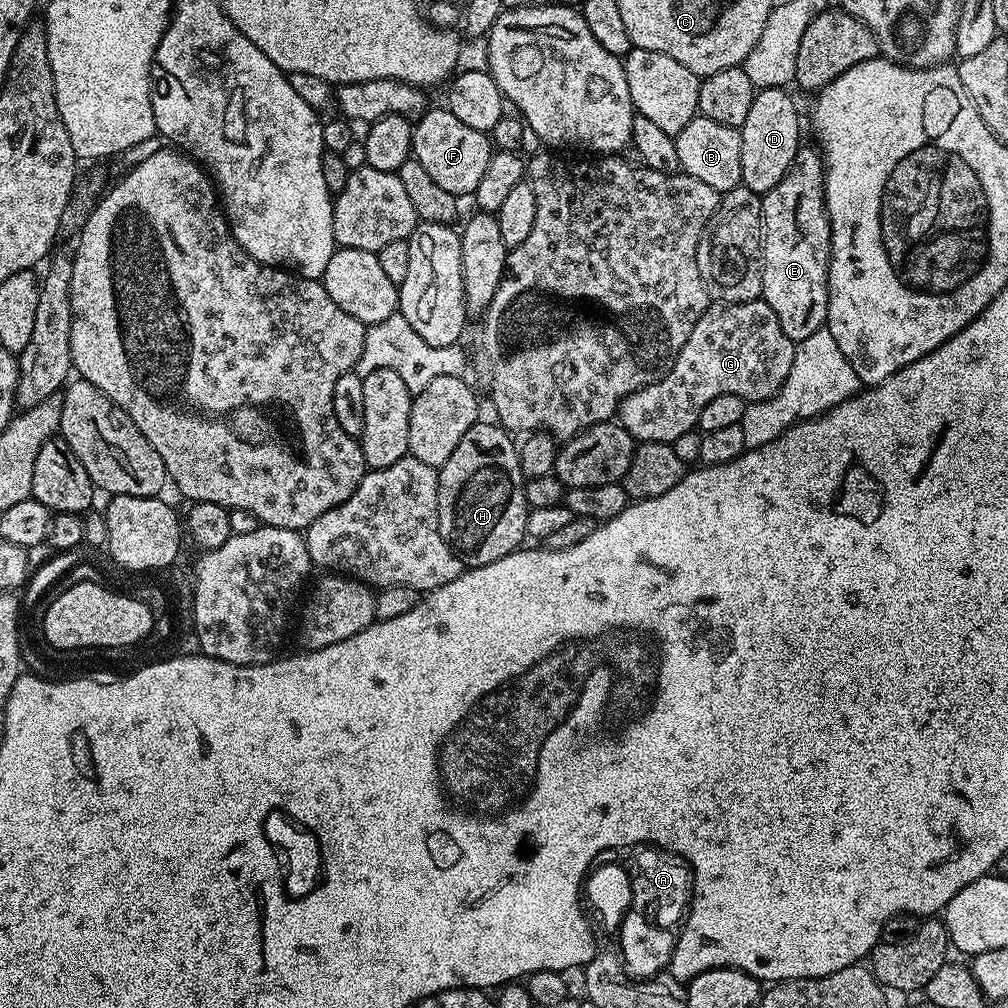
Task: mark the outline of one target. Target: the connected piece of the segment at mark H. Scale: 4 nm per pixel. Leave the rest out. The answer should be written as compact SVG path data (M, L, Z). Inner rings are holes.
M477 422L462 434L454 454L440 465L438 482L438 526L446 543L468 568L486 566L506 554L515 552L526 540L526 518L530 511L524 493L525 476L519 466L518 444L499 423Z

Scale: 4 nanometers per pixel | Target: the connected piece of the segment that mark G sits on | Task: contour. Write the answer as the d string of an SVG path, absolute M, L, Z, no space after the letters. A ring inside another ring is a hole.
M763 298L751 300L750 302L742 302L741 304L713 303L704 311L702 318L698 318L698 322L694 322L694 330L690 330L690 338L686 342L686 346L682 346L682 350L678 354L678 358L670 371L666 373L662 379L655 380L650 386L638 390L634 394L630 394L620 402L618 423L620 423L623 428L632 435L632 439L637 442L662 442L663 444L673 445L676 439L681 438L682 434L693 431L693 429L699 425L702 409L707 406L713 398L718 398L718 394L738 394L746 402L765 400L774 395L782 386L782 382L786 382L786 376L790 374L790 366L794 366L796 346L797 341L788 337L786 330L782 330L782 322L778 322L778 314L774 314L774 310L770 310L770 306Z

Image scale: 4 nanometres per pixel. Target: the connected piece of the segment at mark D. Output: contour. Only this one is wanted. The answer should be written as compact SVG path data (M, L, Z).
M783 88L759 89L750 102L746 122L738 129L742 142L741 185L763 194L774 190L790 170L794 158L802 147L800 141L800 112L792 101L791 91Z

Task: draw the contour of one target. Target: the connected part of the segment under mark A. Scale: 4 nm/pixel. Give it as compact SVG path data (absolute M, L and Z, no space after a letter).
M645 838L626 842L626 880L630 890L630 916L640 916L652 928L668 934L672 949L680 945L688 931L689 911L699 892L695 884L695 865L683 851L660 840Z

